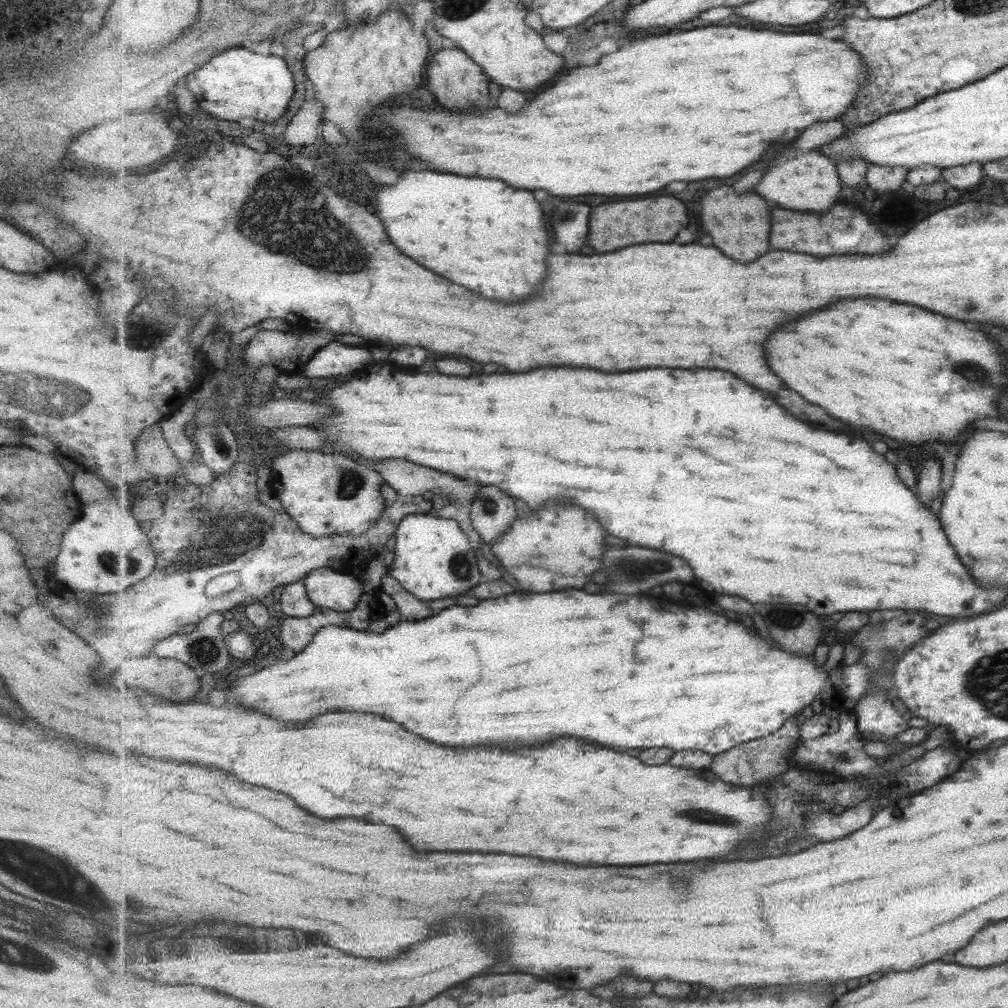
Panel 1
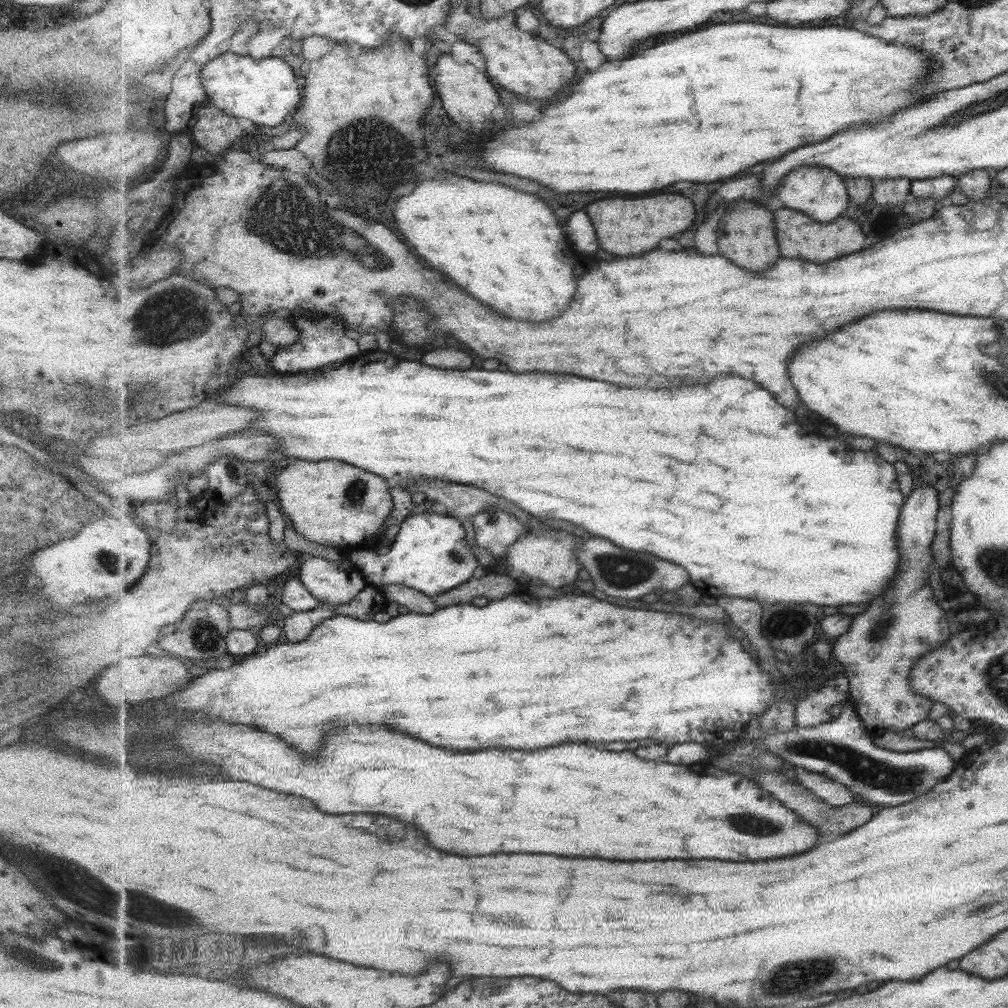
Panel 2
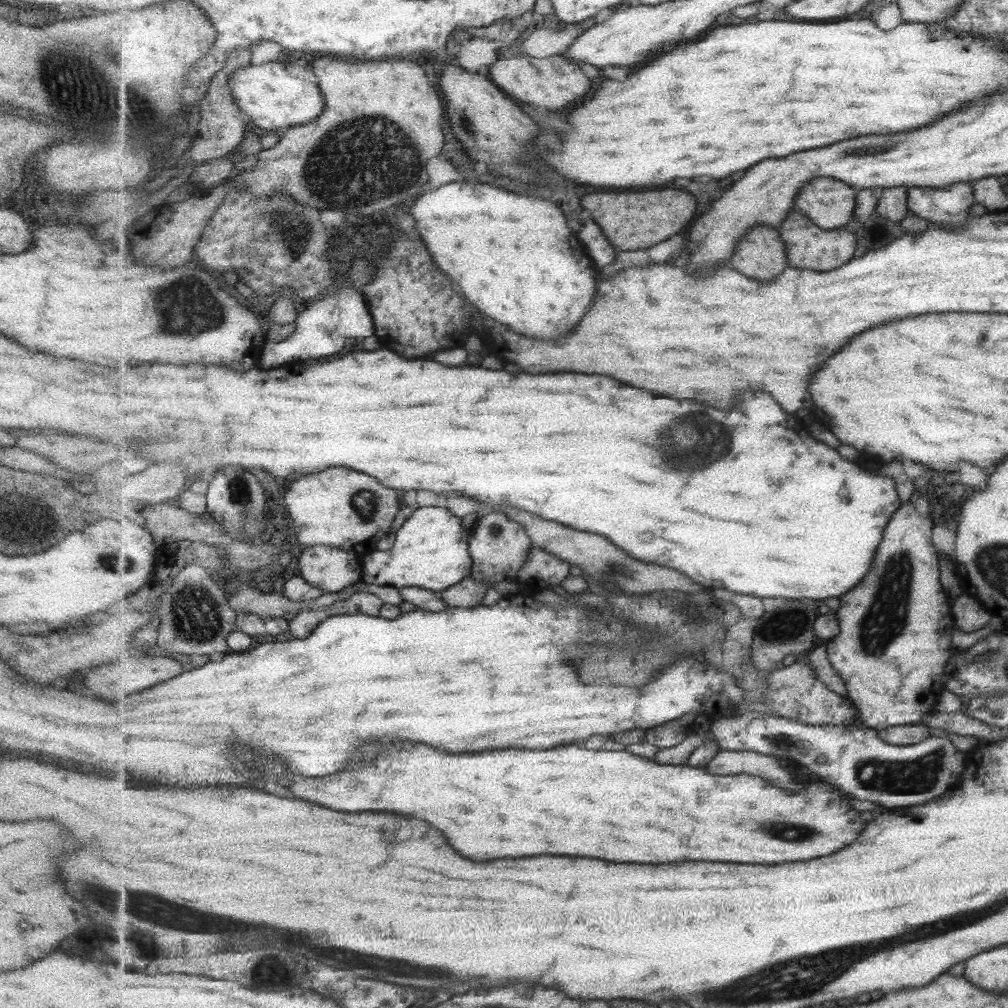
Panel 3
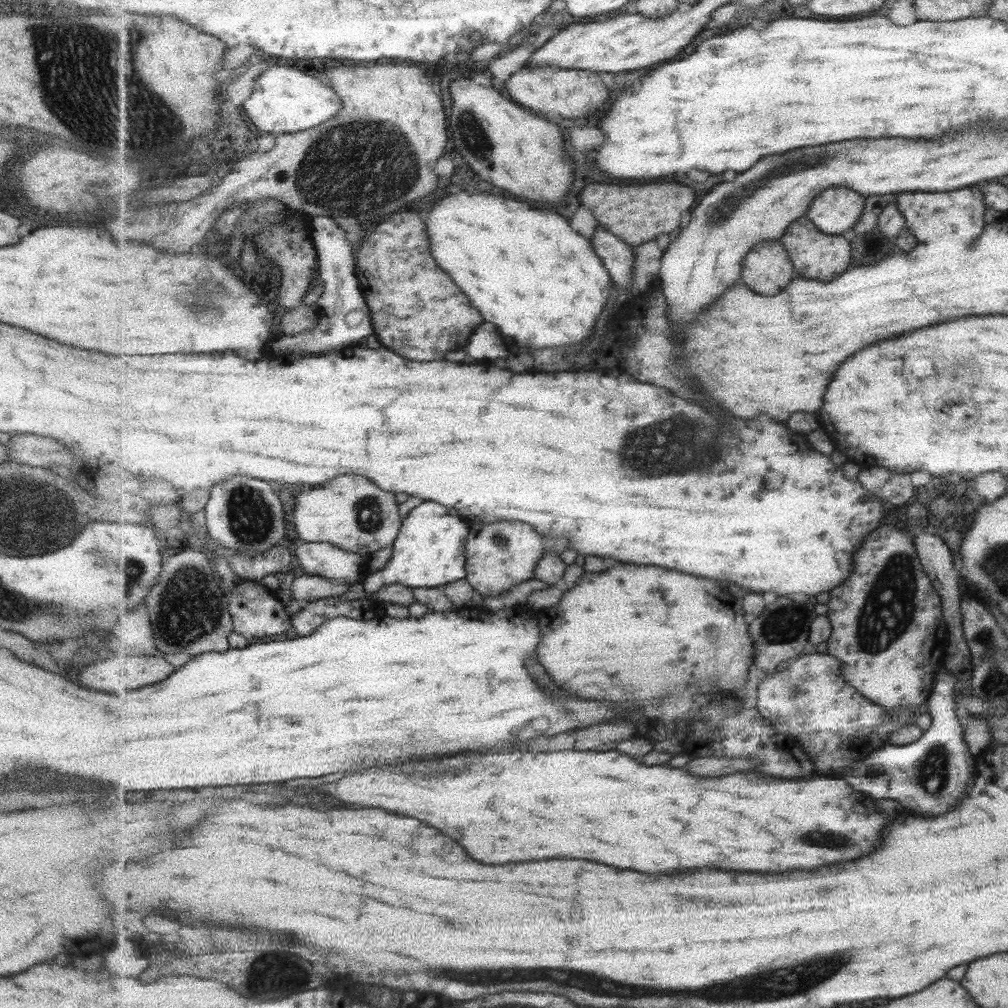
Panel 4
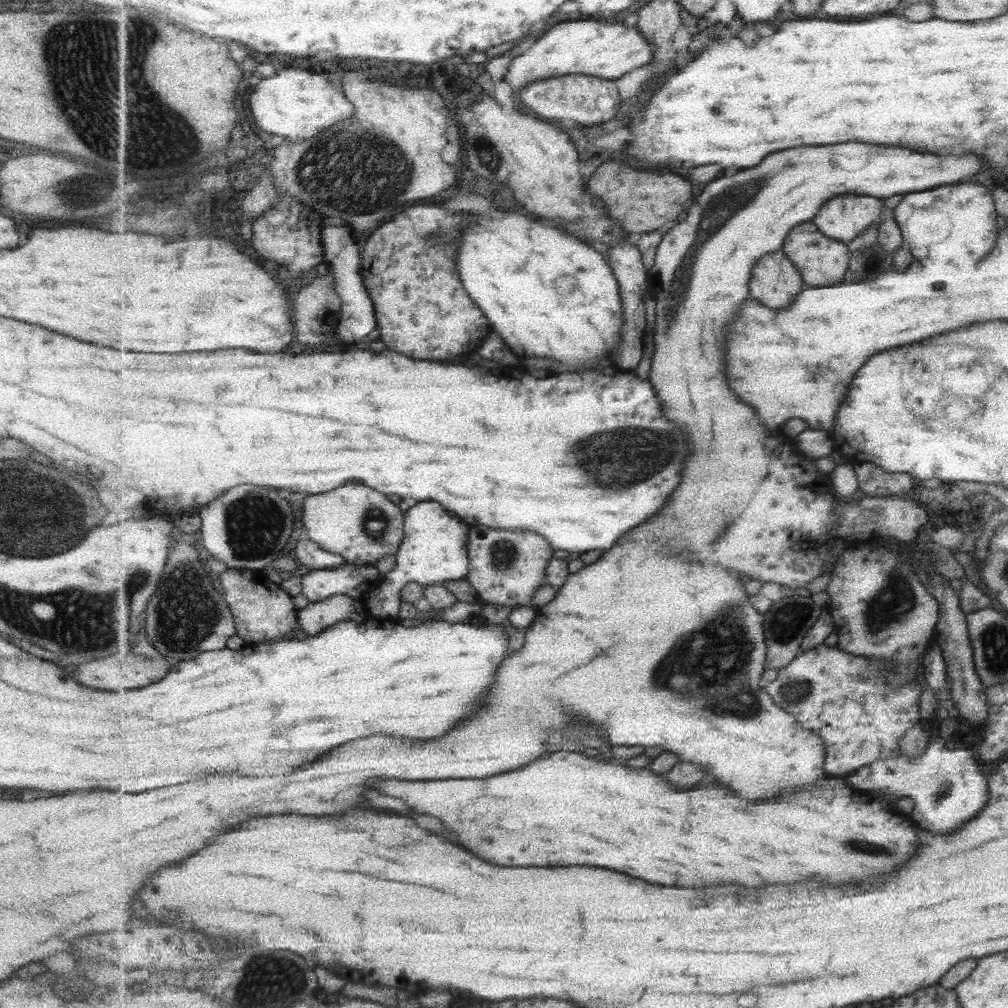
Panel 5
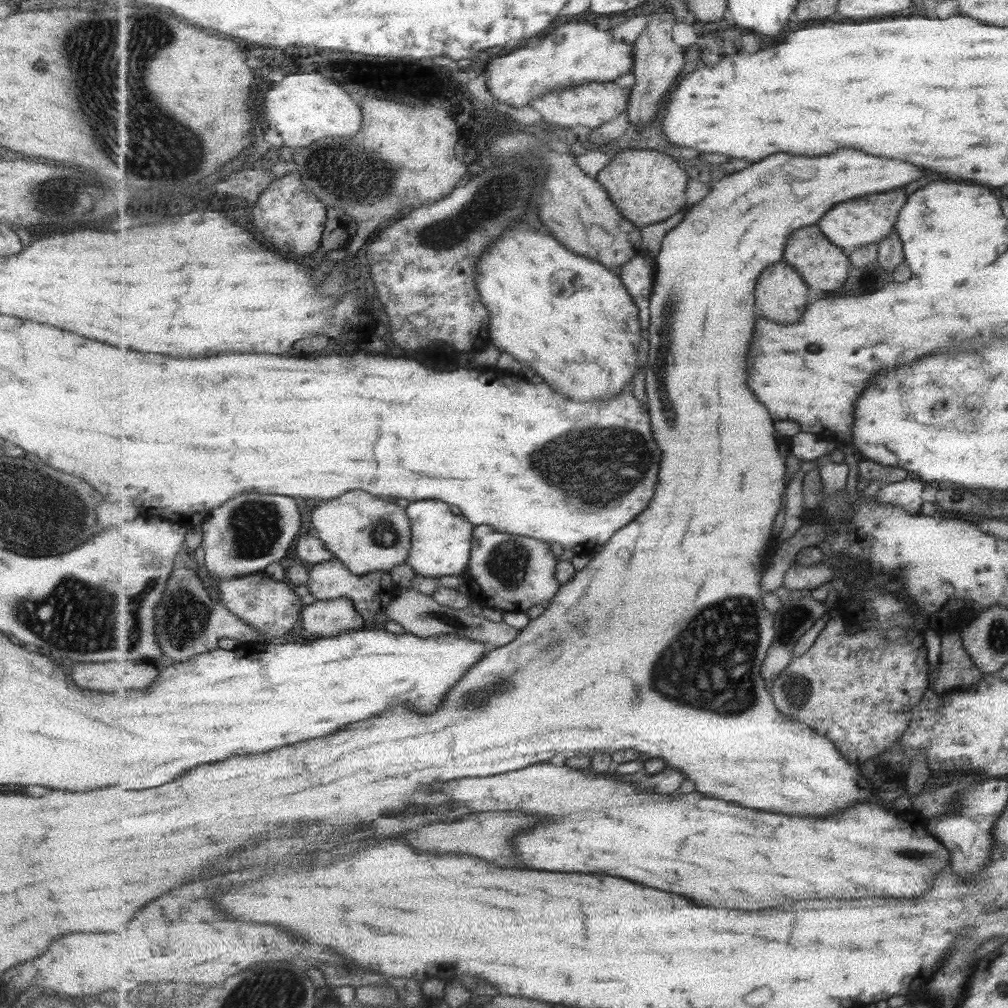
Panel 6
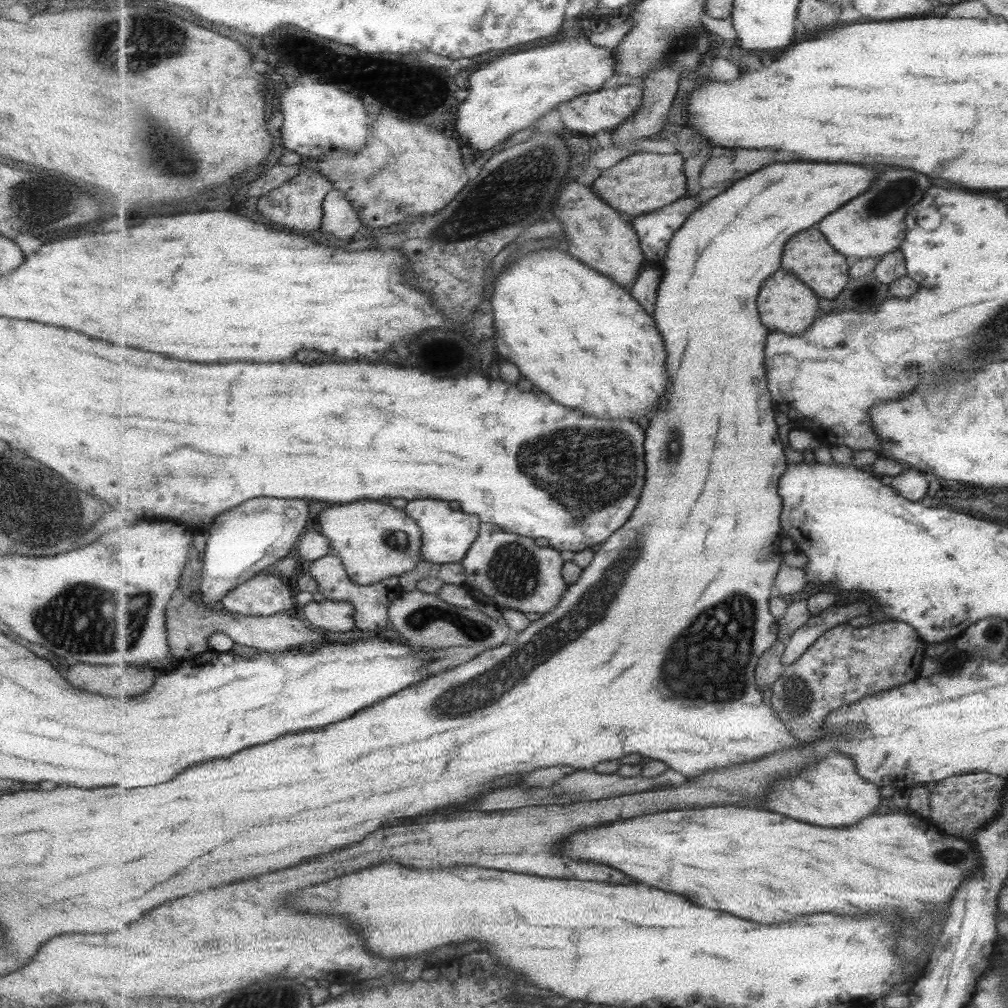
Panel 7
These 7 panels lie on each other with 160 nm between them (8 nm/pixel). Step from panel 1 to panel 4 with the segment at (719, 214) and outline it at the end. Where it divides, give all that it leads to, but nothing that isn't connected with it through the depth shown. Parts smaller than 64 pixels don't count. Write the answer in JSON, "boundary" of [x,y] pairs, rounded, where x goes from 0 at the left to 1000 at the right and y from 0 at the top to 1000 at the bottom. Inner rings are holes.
{"boundary":[[[757,240],[739,257],[739,282],[751,292],[771,294],[790,273],[790,265],[775,240]]]}

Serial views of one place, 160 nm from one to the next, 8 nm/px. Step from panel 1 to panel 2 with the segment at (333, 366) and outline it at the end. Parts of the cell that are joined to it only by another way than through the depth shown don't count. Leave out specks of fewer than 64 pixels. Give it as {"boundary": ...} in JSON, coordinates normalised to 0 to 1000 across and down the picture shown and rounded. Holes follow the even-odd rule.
{"boundary":[[[297,313],[292,315],[293,323],[298,328],[298,336],[290,342],[277,344],[277,347],[265,357],[266,363],[278,371],[297,371],[313,369],[333,361],[342,361],[358,351],[354,337],[344,335],[344,322],[334,314]]]}

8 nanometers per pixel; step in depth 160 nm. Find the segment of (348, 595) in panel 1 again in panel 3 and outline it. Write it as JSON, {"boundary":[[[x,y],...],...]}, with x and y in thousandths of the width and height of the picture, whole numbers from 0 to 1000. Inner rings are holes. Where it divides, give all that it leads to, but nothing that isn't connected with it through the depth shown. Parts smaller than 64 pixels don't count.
{"boundary":[[[326,541],[303,543],[299,549],[297,567],[311,581],[318,582],[323,588],[333,588],[354,579],[361,572],[361,560],[356,545],[334,544]]]}

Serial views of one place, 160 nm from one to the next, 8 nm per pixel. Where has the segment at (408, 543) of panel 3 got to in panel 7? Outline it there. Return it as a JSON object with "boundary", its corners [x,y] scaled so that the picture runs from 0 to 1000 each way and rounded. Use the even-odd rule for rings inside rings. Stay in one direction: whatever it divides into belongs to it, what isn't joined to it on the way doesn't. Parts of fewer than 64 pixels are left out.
{"boundary":[[[409,496],[402,502],[403,509],[413,515],[421,529],[420,556],[438,561],[439,559],[457,559],[463,552],[469,539],[476,533],[479,521],[474,510],[465,510],[447,504],[440,496]]]}

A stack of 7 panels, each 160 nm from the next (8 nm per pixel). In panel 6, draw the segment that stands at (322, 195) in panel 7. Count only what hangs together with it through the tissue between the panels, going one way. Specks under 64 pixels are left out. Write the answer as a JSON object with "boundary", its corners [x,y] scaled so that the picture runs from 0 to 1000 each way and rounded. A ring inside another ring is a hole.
{"boundary":[[[295,167],[281,177],[273,178],[250,208],[255,228],[265,236],[265,240],[271,242],[273,248],[279,248],[277,252],[283,250],[289,256],[301,256],[318,248],[316,244],[319,244],[325,219],[325,204],[301,181]]]}

